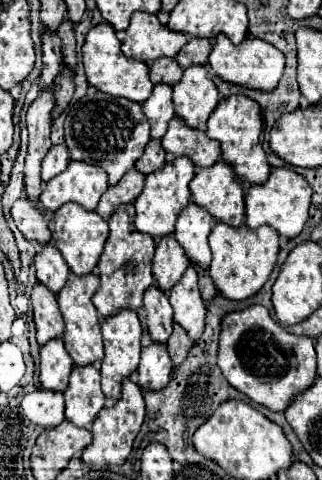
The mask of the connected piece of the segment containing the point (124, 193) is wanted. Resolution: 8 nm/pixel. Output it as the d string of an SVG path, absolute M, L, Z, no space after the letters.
M136 168L134 170L128 170L128 174L124 174L124 178L116 184L116 186L110 186L100 202L98 202L98 208L96 212L102 216L102 218L110 218L110 214L120 206L120 204L126 204L126 202L134 202L136 200L136 194L142 192L142 186L144 186L144 174L140 174Z

